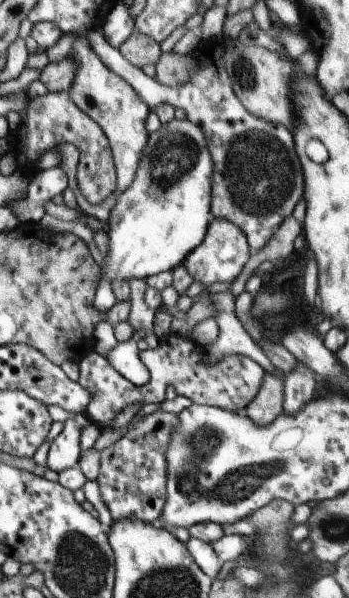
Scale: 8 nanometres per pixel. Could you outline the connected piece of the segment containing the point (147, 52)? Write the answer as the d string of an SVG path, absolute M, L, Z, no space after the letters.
M133 30L121 45L118 52L131 64L139 69L144 65L155 65L161 55L159 43L149 35Z

